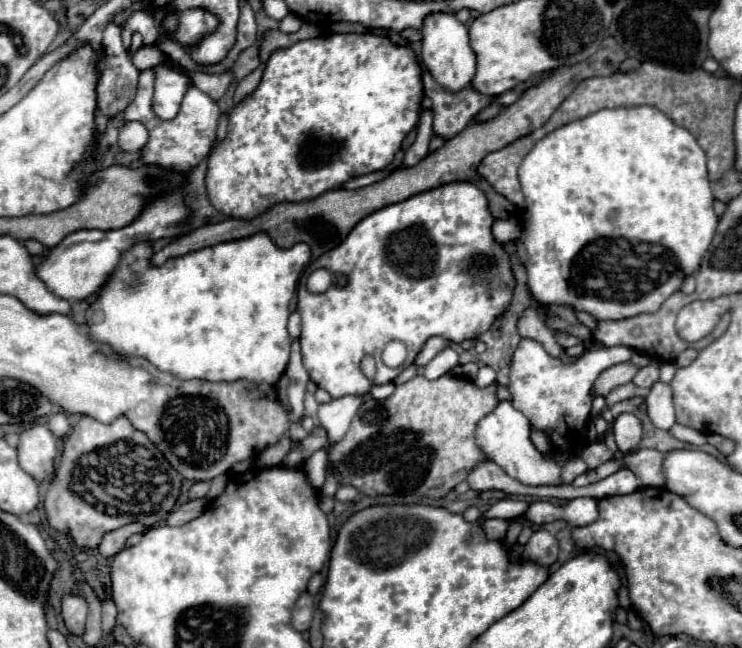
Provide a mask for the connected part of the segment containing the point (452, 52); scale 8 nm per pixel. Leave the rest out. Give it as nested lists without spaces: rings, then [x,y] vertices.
[[[431,13],[429,17],[425,17],[421,33],[423,33],[421,61],[429,69],[433,79],[447,91],[471,87],[471,79],[475,75],[475,53],[469,47],[467,27],[459,23],[453,13]]]

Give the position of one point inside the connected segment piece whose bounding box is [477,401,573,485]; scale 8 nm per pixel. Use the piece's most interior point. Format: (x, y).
(504, 434)

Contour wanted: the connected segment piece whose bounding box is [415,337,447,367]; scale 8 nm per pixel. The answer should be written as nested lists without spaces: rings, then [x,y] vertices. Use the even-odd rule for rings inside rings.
[[[431,337],[431,339],[423,345],[423,349],[419,351],[419,355],[417,355],[417,359],[415,359],[415,365],[417,365],[417,367],[427,365],[427,363],[429,363],[437,353],[441,353],[445,347],[447,347],[447,341],[445,341],[443,337]]]

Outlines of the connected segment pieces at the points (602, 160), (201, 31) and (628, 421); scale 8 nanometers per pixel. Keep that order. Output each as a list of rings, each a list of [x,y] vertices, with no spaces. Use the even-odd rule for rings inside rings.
[[[619,107],[619,109],[601,109],[585,119],[573,121],[569,125],[563,125],[543,137],[531,153],[523,159],[519,167],[519,181],[525,195],[525,201],[529,205],[529,219],[525,223],[525,229],[521,233],[521,239],[529,253],[529,265],[527,265],[527,279],[529,289],[537,297],[539,303],[545,305],[569,305],[575,311],[587,311],[595,319],[623,319],[637,315],[641,311],[657,311],[661,303],[681,287],[681,281],[685,275],[695,273],[701,265],[701,259],[707,251],[707,247],[713,241],[715,227],[717,227],[717,215],[713,211],[713,195],[709,189],[707,179],[707,167],[705,167],[705,153],[697,145],[695,137],[675,125],[667,115],[663,115],[655,107]]]
[[[189,9],[179,15],[179,29],[173,39],[183,45],[197,43],[203,35],[211,33],[217,27],[217,19],[203,9]]]
[[[623,413],[615,419],[615,439],[621,453],[629,453],[633,447],[637,447],[641,443],[641,435],[641,423],[635,415]]]

